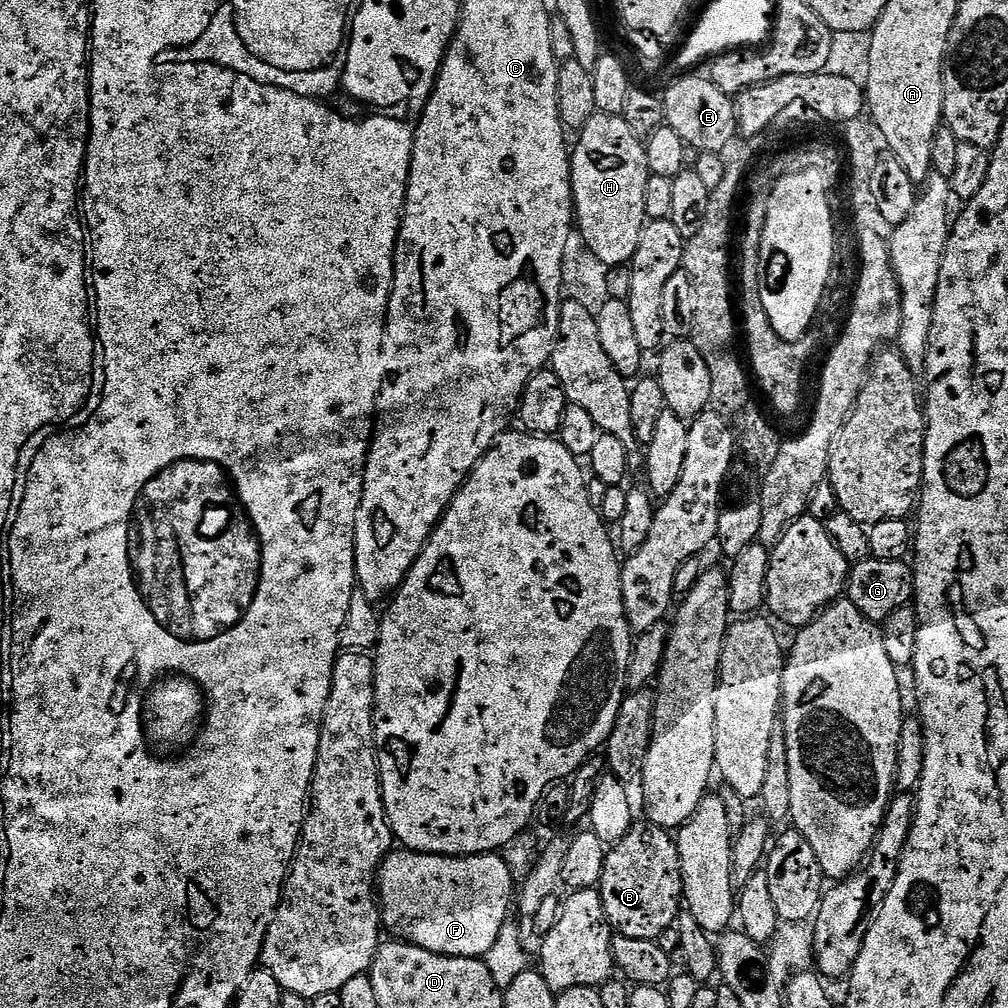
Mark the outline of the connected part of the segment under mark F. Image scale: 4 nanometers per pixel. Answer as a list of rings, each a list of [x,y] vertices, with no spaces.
[[[393,850],[384,857],[378,873],[378,903],[382,909],[382,924],[385,929],[393,932],[397,941],[406,944],[417,944],[419,948],[430,950],[443,956],[470,956],[473,958],[487,957],[489,950],[498,942],[498,934],[502,926],[510,918],[510,909],[514,904],[514,881],[510,866],[506,866],[503,855],[485,854],[482,856],[431,856],[428,852],[411,850]]]

